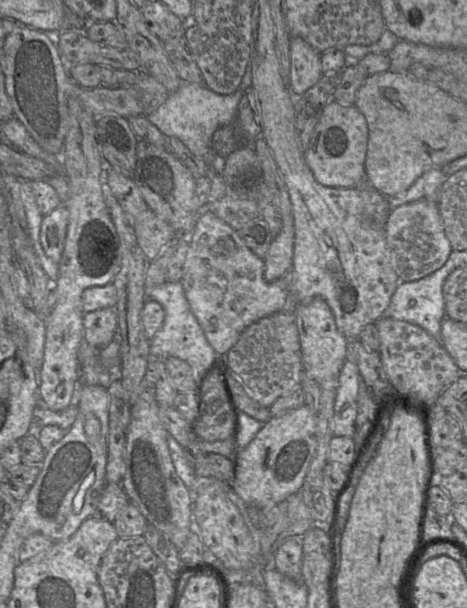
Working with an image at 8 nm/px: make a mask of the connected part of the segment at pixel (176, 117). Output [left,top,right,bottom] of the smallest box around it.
[147,81,242,174]

